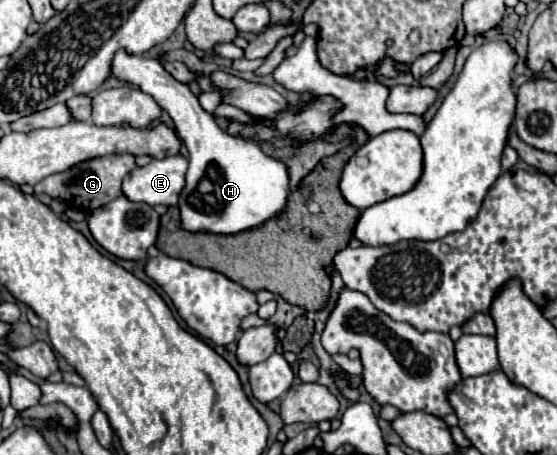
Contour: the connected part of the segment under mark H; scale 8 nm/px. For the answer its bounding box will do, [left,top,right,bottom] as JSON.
[111,50,289,234]

